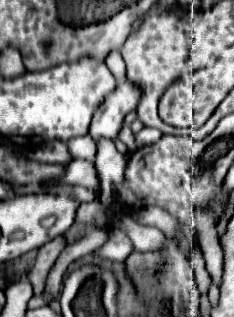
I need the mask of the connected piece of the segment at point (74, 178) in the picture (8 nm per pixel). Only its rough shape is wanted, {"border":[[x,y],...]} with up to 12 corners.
{"border":[[72,160],[60,182],[80,184],[100,196],[100,178],[92,160]]}

